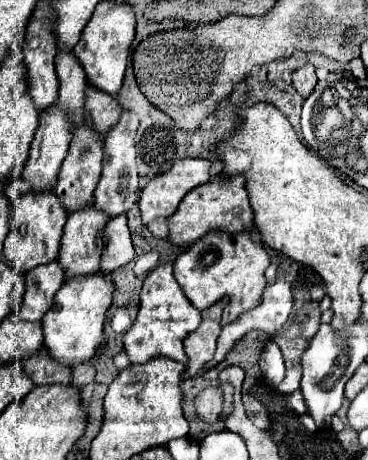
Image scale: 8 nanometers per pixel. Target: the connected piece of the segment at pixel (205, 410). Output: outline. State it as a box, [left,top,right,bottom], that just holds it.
[197,388,223,422]

